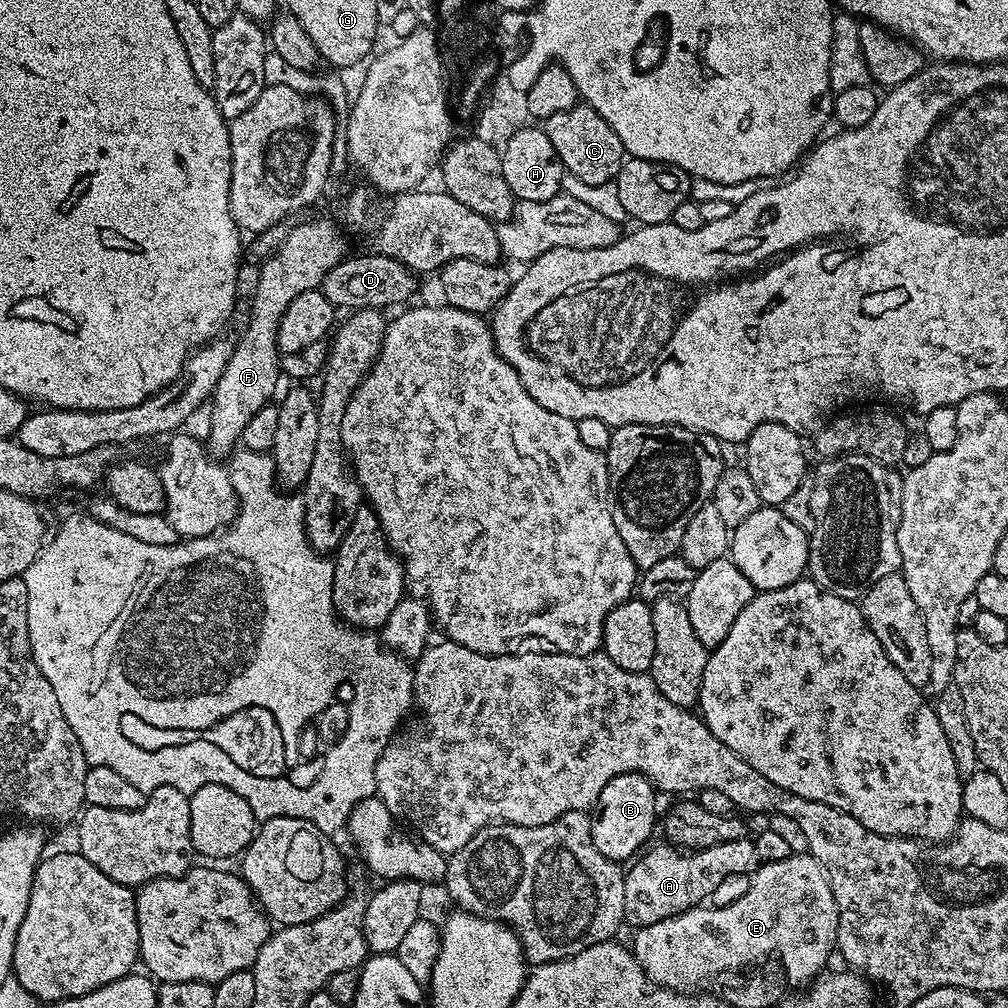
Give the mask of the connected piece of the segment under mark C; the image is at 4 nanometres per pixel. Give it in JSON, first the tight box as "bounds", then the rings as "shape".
{"bounds":[542,102,626,186],"shape":[[[578,102],[570,110],[562,110],[562,114],[554,114],[543,121],[542,127],[554,150],[558,150],[558,158],[564,163],[565,172],[592,186],[615,181],[618,170],[624,165],[626,153],[618,134],[610,130],[610,122],[606,122],[598,110]]]}

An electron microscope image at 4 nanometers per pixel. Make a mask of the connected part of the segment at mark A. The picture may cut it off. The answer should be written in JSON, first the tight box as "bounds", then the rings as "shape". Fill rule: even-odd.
{"bounds":[624,838,760,929],"shape":[[[748,838],[689,852],[681,850],[675,843],[667,843],[653,843],[647,850],[641,851],[631,861],[632,869],[629,867],[625,871],[624,918],[629,925],[633,924],[633,929],[654,926],[654,922],[662,922],[662,918],[674,918],[686,910],[701,907],[707,901],[704,899],[714,895],[727,880],[751,877],[760,864],[752,840]]]}

